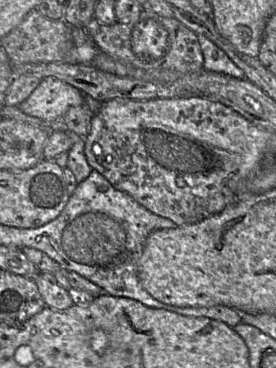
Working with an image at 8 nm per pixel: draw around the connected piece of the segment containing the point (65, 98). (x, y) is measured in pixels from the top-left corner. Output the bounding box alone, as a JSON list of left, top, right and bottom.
[18,76,86,125]

